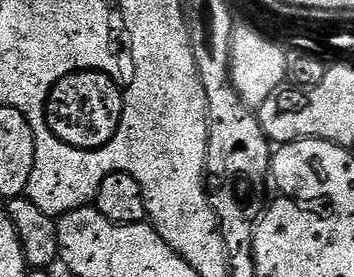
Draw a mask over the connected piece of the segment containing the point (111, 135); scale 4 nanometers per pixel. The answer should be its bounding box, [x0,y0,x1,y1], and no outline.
[41,67,127,155]

